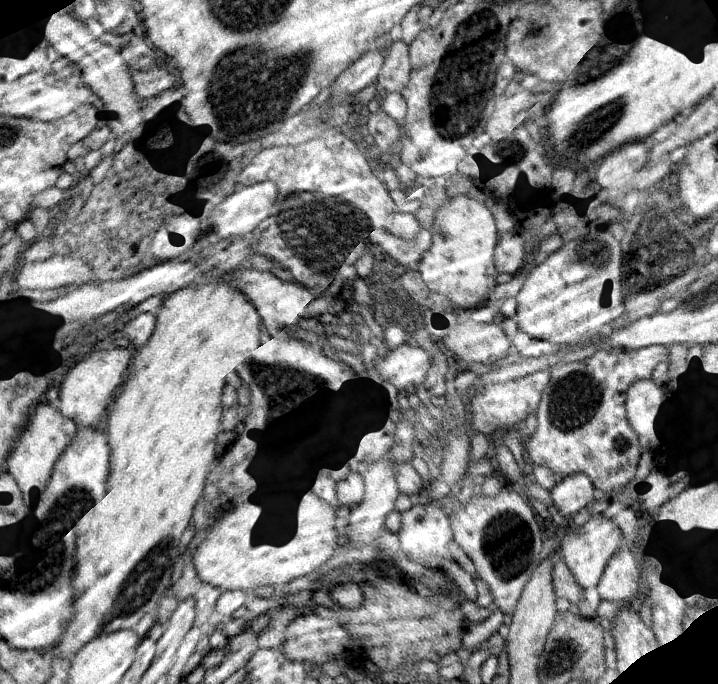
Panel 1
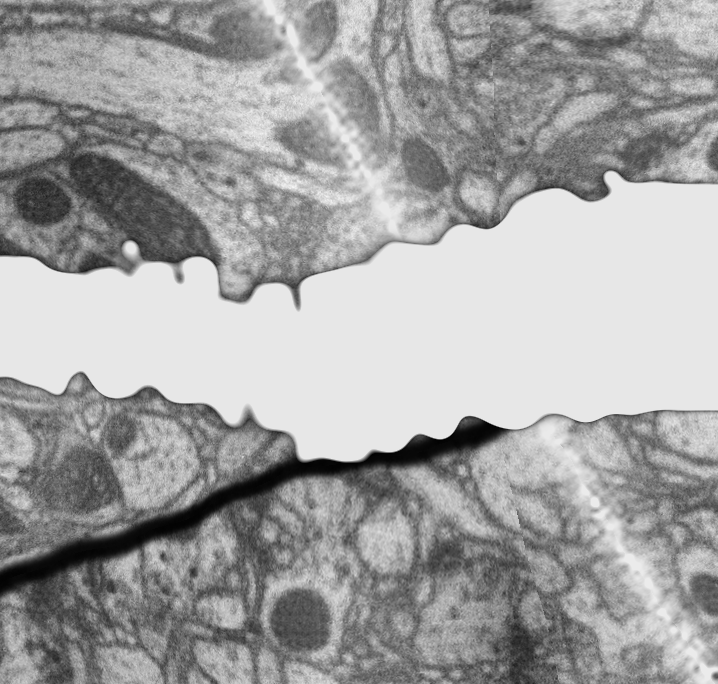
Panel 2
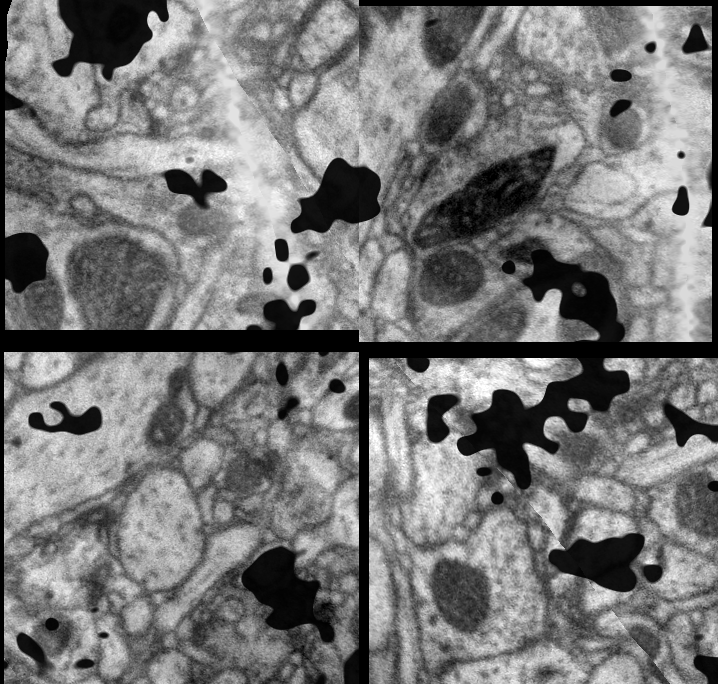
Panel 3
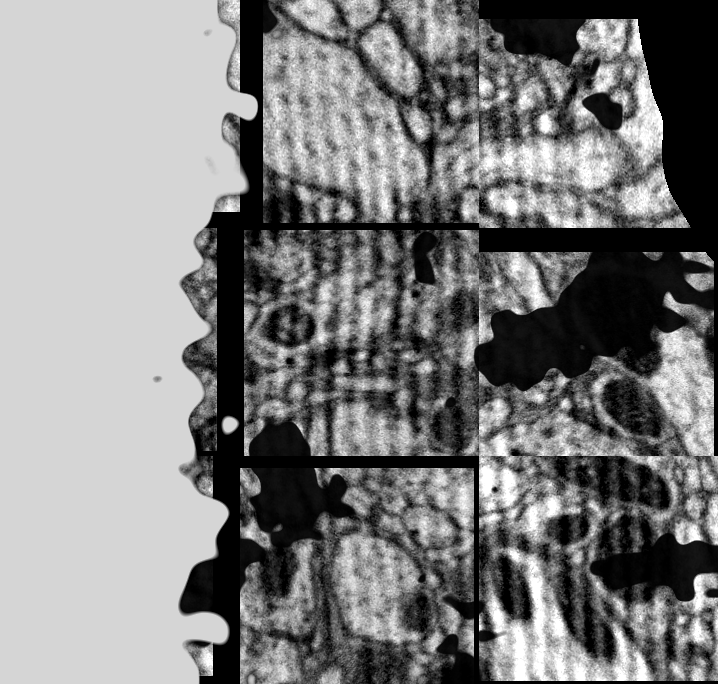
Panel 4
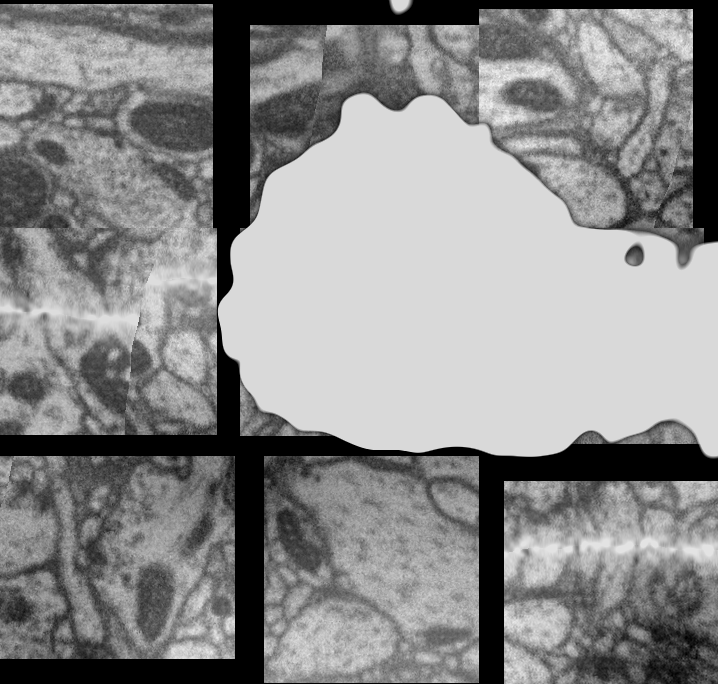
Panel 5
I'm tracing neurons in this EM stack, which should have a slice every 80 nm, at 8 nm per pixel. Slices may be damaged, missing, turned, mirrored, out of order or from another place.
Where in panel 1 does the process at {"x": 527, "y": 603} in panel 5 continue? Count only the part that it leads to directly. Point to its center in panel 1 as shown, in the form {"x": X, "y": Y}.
{"x": 585, "y": 555}

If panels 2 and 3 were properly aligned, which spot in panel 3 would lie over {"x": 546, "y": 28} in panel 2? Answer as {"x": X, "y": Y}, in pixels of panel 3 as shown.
{"x": 165, "y": 73}

